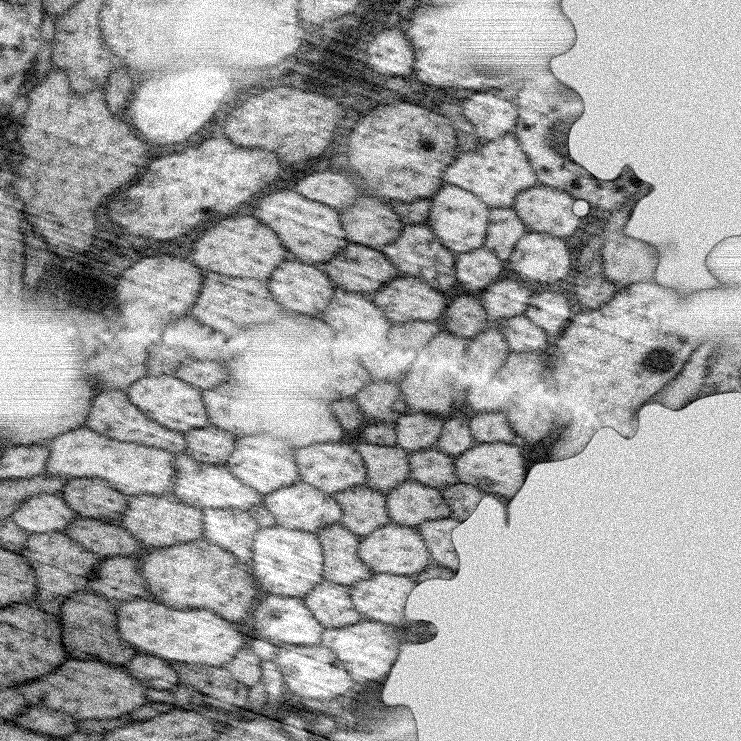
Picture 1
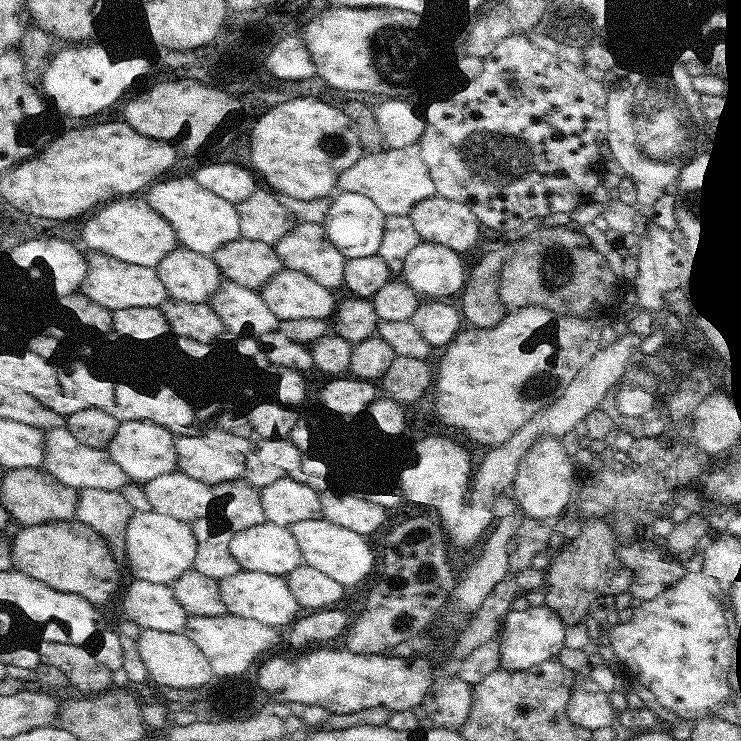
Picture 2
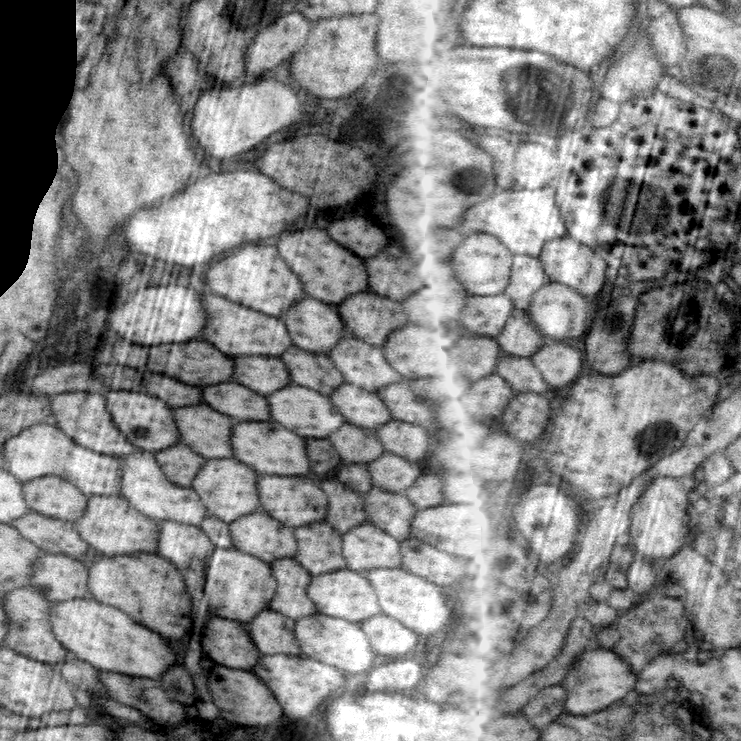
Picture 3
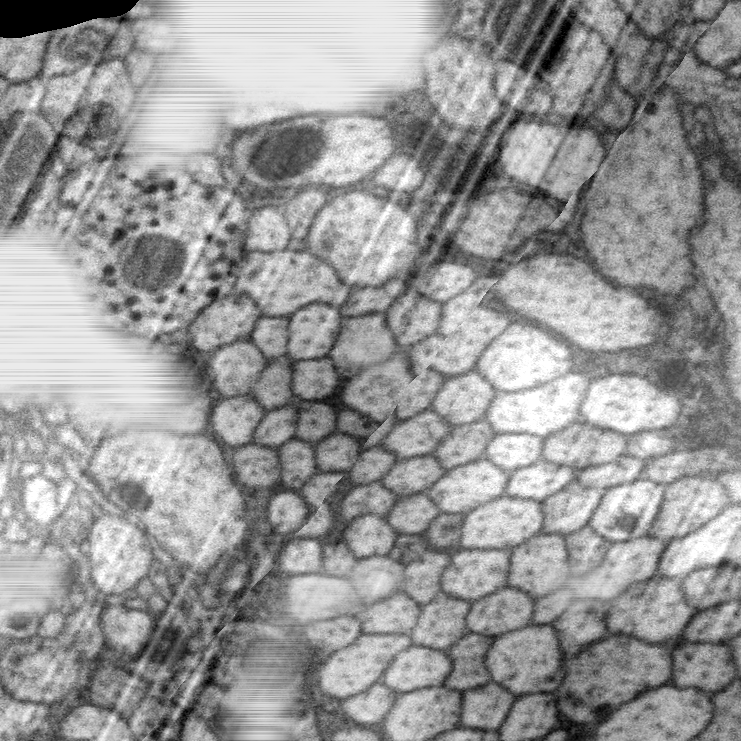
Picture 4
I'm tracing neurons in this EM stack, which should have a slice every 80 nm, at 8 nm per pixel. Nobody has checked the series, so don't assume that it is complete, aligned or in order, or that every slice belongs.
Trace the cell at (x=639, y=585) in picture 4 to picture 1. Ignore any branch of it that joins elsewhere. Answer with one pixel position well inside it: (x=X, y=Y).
(x=157, y=520)

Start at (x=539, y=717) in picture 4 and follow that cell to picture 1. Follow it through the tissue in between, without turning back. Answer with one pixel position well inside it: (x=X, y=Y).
(x=281, y=620)

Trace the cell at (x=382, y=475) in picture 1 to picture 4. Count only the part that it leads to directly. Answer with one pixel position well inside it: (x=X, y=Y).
(x=422, y=580)

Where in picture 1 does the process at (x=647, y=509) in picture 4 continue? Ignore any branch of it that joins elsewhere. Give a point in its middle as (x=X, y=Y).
(x=176, y=407)

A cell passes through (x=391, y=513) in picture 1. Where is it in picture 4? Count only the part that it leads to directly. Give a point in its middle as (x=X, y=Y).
(x=396, y=615)

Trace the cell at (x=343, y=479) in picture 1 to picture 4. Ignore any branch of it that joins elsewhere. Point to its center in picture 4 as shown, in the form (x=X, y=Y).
(x=473, y=574)

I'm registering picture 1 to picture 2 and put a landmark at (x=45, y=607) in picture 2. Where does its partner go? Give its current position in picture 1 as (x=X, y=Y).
(x=173, y=627)

